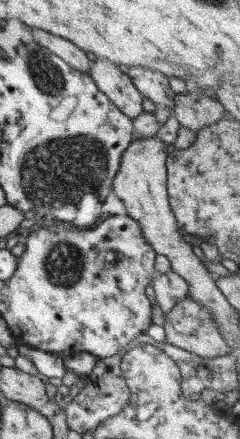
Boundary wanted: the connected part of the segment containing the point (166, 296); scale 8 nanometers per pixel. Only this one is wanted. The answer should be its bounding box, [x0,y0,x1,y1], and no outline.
[150,271,188,317]

